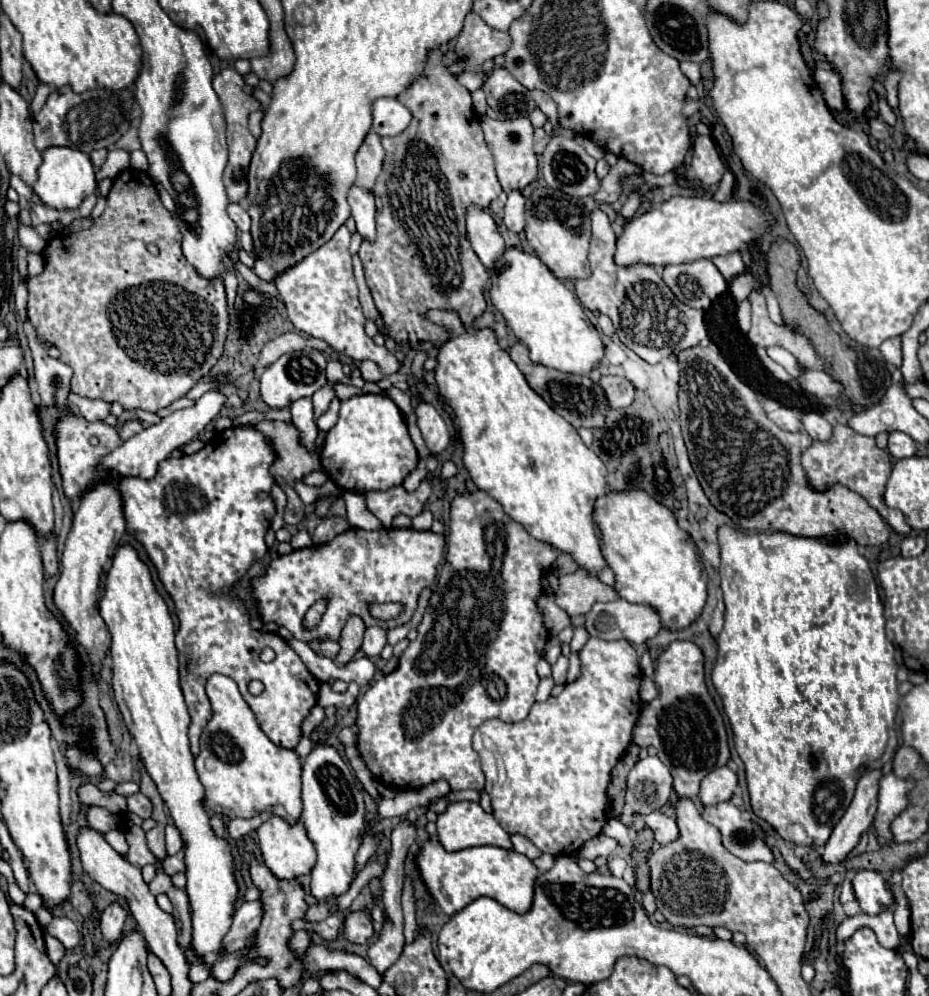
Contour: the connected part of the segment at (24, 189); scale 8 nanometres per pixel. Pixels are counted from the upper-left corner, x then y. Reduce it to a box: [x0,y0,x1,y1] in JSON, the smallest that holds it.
[11,176,33,208]

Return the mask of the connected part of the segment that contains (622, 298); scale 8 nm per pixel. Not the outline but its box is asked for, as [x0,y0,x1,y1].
[575,210,705,364]

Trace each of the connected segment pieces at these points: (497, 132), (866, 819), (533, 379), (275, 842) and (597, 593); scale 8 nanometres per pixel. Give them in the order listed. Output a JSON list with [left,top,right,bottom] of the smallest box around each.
[[481,116,537,192],[823,770,881,864],[511,344,609,428],[257,816,317,880],[555,568,617,616]]

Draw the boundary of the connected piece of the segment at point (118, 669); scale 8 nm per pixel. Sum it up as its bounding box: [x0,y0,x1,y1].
[99,544,245,980]

